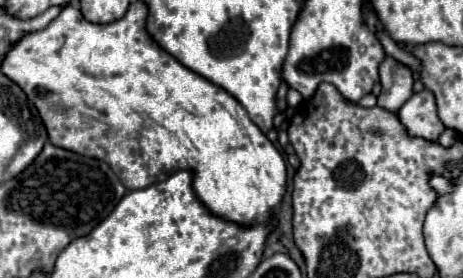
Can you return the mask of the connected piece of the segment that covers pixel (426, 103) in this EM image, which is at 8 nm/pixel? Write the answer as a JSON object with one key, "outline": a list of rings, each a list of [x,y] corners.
{"outline":[[[427,89],[415,93],[399,109],[397,117],[407,127],[407,131],[413,133],[413,137],[423,137],[427,141],[437,141],[441,133],[447,129],[437,115],[435,95]]]}

